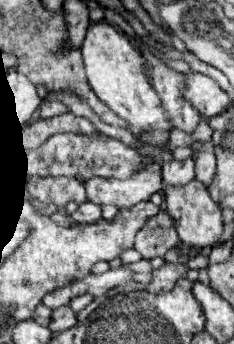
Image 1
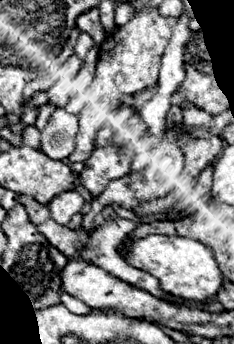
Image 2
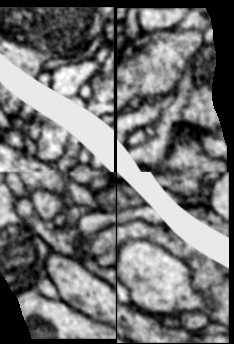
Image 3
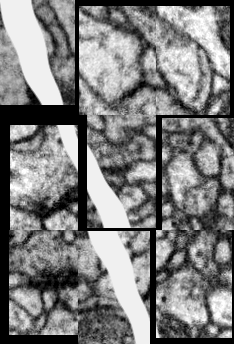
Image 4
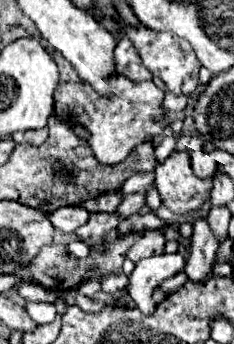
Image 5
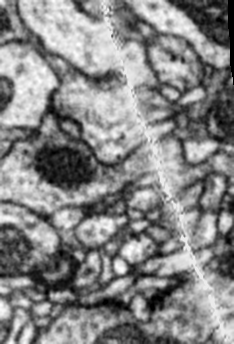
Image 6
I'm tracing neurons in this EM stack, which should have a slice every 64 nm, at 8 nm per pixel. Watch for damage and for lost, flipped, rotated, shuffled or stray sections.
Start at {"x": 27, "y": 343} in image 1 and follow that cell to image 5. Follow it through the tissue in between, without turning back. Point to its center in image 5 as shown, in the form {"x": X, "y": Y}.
{"x": 16, "y": 318}

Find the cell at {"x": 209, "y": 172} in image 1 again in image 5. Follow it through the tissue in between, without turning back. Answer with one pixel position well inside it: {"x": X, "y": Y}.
{"x": 219, "y": 217}

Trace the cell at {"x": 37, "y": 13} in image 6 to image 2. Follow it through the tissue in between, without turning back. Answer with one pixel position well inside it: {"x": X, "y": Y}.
{"x": 185, "y": 269}

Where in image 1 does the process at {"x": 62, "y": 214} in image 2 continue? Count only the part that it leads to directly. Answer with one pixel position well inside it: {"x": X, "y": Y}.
{"x": 174, "y": 173}

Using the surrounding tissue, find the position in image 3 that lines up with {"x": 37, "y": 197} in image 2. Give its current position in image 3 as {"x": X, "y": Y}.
{"x": 25, "y": 182}

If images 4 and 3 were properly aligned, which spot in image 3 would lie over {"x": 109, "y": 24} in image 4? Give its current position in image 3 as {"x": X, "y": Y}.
{"x": 173, "y": 314}

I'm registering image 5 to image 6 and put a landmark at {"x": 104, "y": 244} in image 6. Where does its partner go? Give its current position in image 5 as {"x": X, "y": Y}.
{"x": 107, "y": 246}

